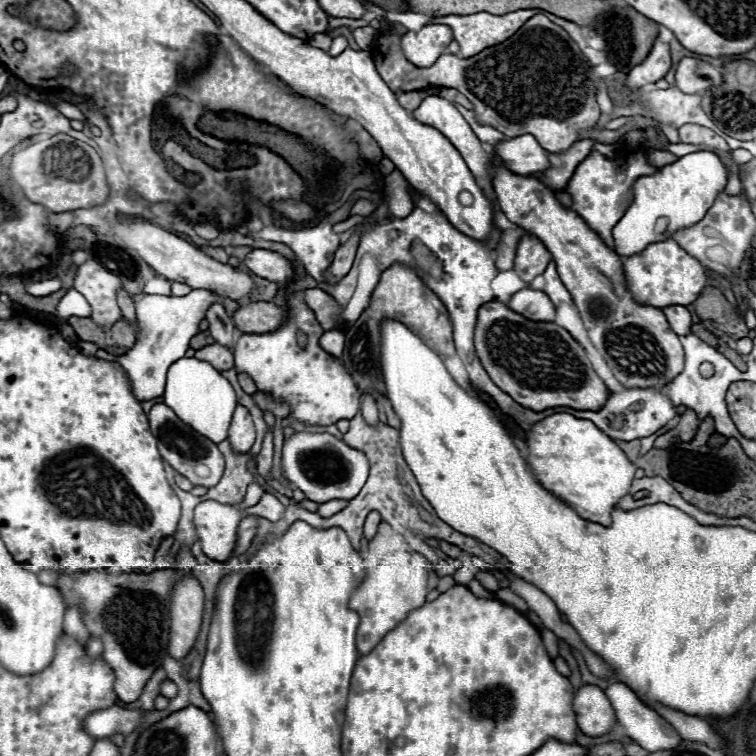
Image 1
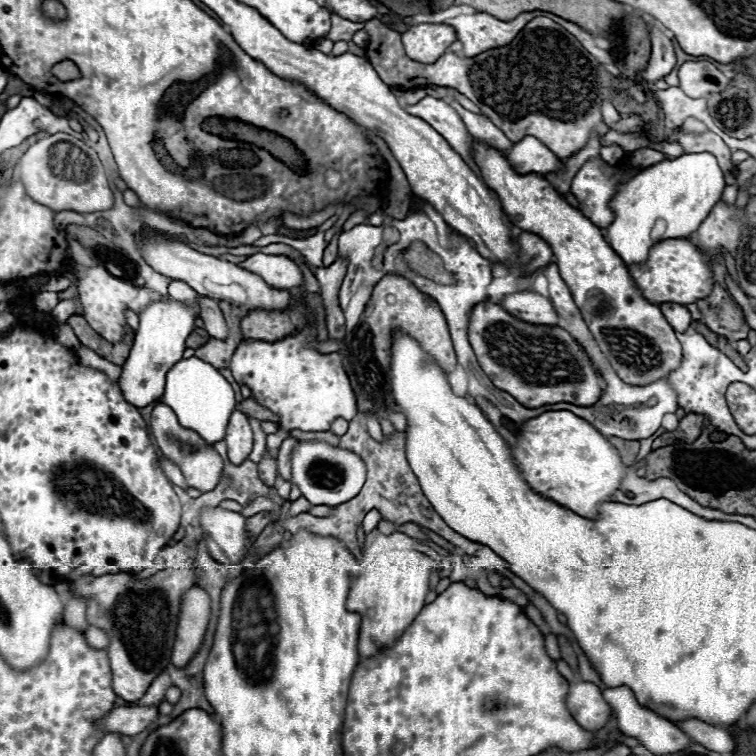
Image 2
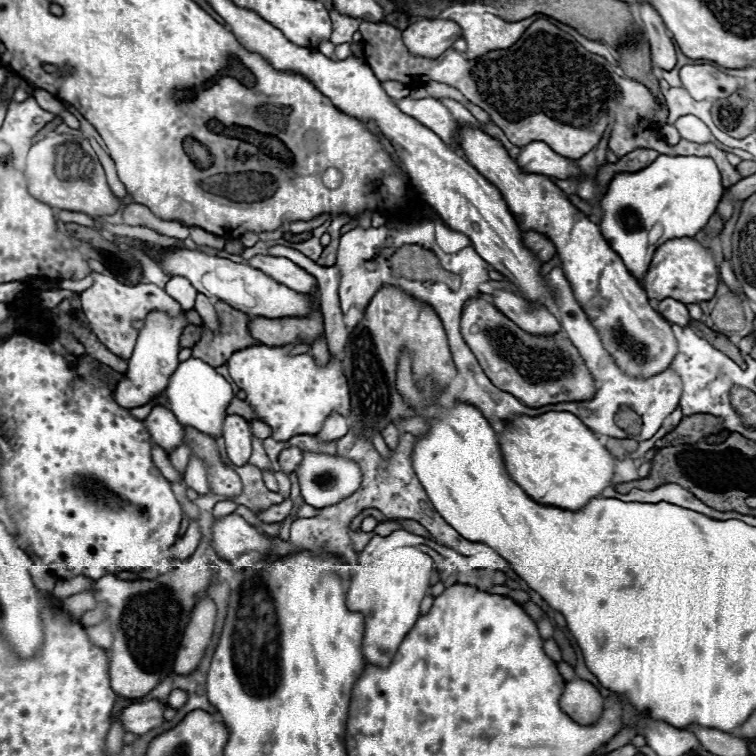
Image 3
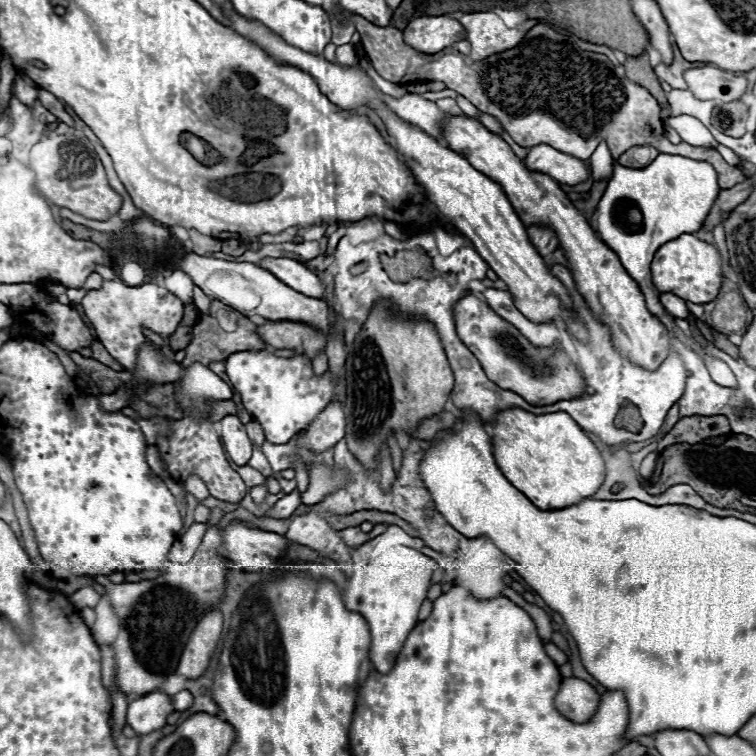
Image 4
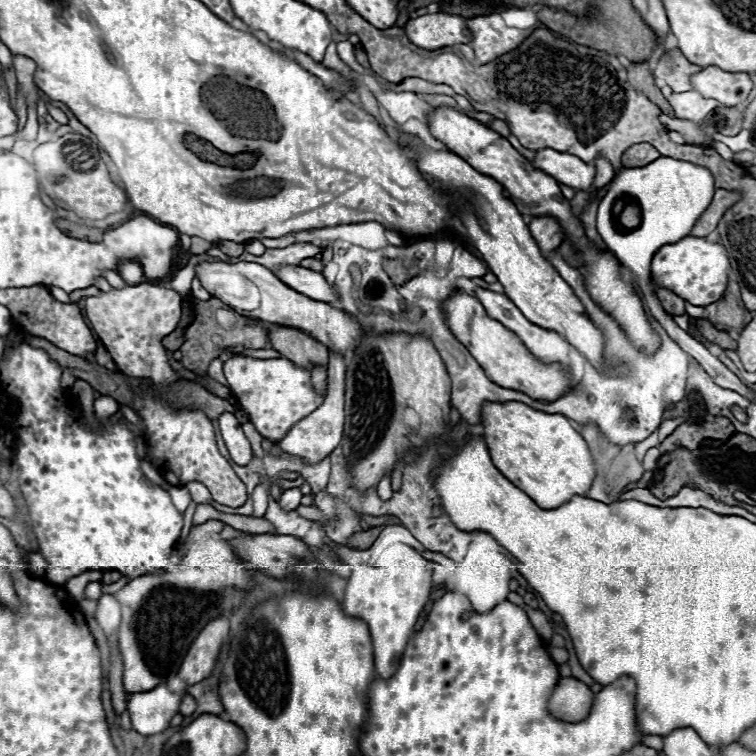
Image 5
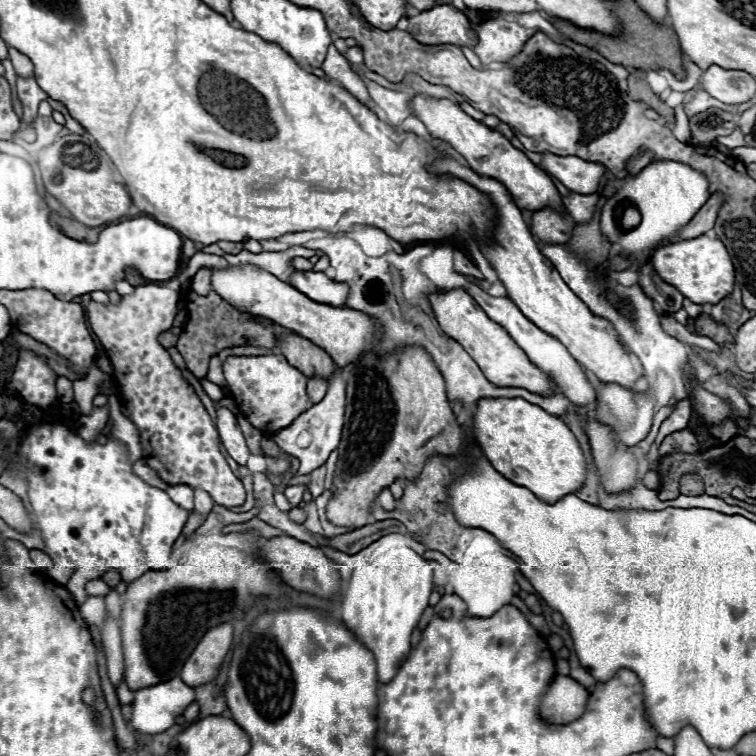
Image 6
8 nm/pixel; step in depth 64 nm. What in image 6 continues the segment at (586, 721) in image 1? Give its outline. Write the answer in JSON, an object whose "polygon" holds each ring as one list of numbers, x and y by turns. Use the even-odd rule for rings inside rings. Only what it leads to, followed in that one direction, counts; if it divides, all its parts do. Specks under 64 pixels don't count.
{"polygon":[[556,674,540,698,538,716,550,724,568,724,584,714,588,696,590,692,576,680]]}

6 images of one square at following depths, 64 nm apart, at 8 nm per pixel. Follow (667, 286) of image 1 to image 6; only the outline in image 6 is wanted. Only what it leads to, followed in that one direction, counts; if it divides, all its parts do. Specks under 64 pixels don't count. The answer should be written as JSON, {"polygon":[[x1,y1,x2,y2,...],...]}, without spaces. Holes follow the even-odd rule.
{"polygon":[[698,236,692,240,682,240,682,242,658,248,652,254,652,264,664,282,670,282,672,286,676,286,694,304,720,302,734,288,734,266,726,246,718,238]]}

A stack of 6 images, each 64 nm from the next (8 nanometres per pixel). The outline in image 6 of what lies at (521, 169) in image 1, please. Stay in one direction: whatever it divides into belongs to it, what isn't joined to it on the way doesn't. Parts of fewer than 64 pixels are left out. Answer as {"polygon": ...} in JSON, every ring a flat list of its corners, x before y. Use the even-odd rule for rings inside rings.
{"polygon":[[550,152,542,154,542,170,556,176,568,190,578,194,596,194,606,168,596,162,586,162,578,156,556,156]]}

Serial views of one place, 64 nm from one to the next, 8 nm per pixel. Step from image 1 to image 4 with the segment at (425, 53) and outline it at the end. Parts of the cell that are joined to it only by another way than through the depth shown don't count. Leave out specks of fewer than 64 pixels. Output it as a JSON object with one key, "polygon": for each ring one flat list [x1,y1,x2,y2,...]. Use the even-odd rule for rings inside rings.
{"polygon":[[420,16,414,18,404,30,406,44,422,50,424,54,436,54,460,40,466,40,464,26,452,16]]}

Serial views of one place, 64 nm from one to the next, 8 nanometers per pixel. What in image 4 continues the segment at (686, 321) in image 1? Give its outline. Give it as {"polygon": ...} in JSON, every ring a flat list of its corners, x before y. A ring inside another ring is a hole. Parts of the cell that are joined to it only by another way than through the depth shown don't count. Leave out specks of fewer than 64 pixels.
{"polygon":[[664,292,664,294,660,294,660,302,662,302,662,306,666,308,666,312,672,314,674,318,688,318,686,302,684,302,682,298,678,298,676,294]]}

